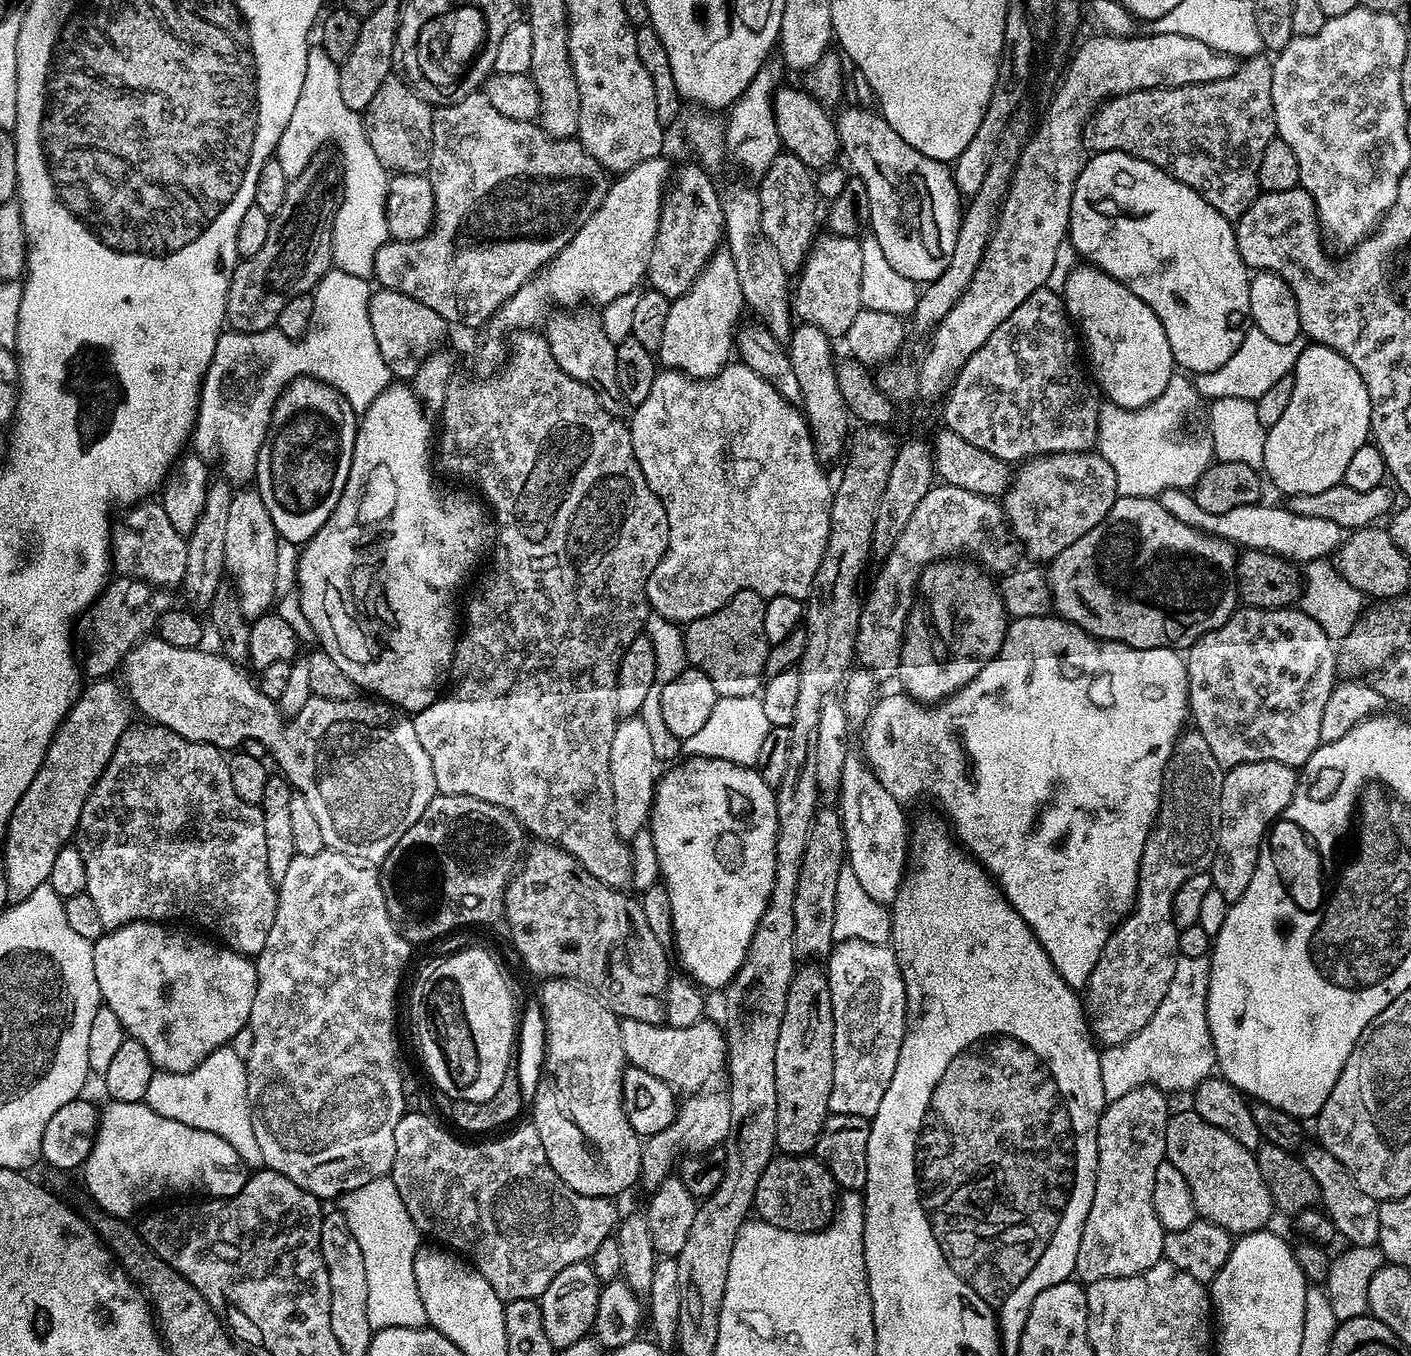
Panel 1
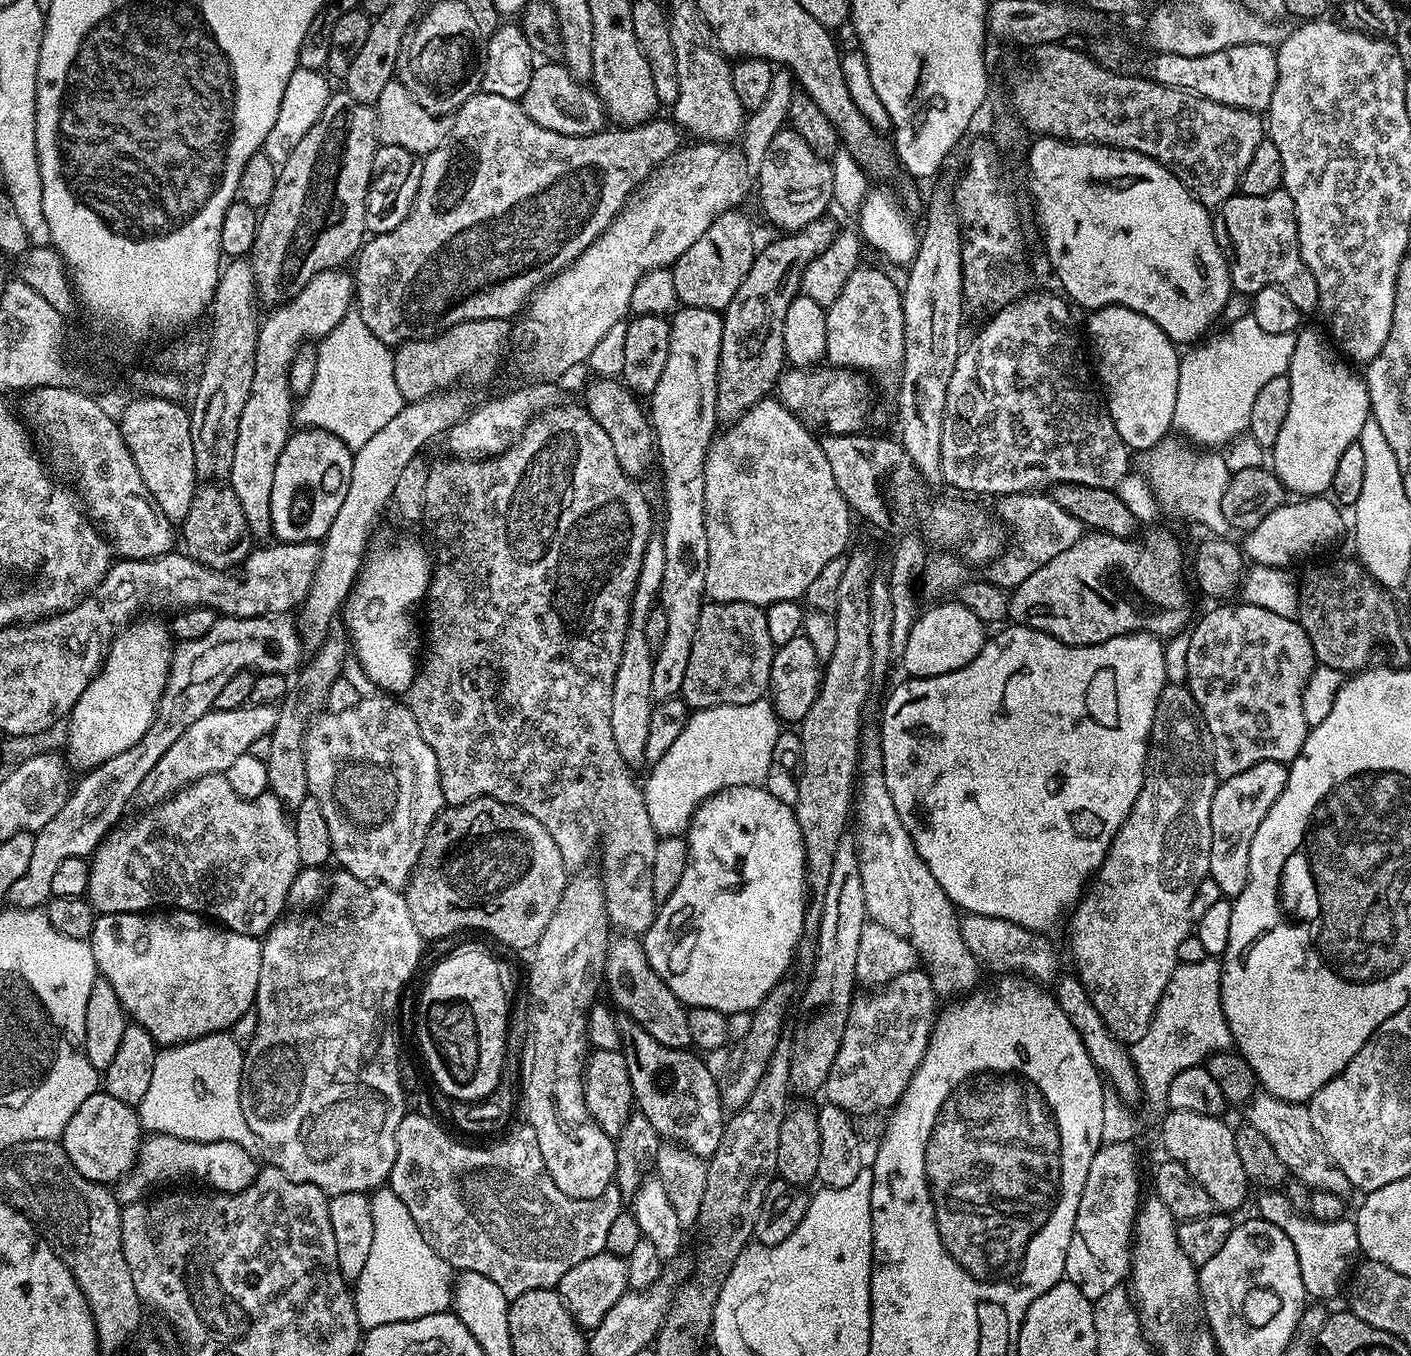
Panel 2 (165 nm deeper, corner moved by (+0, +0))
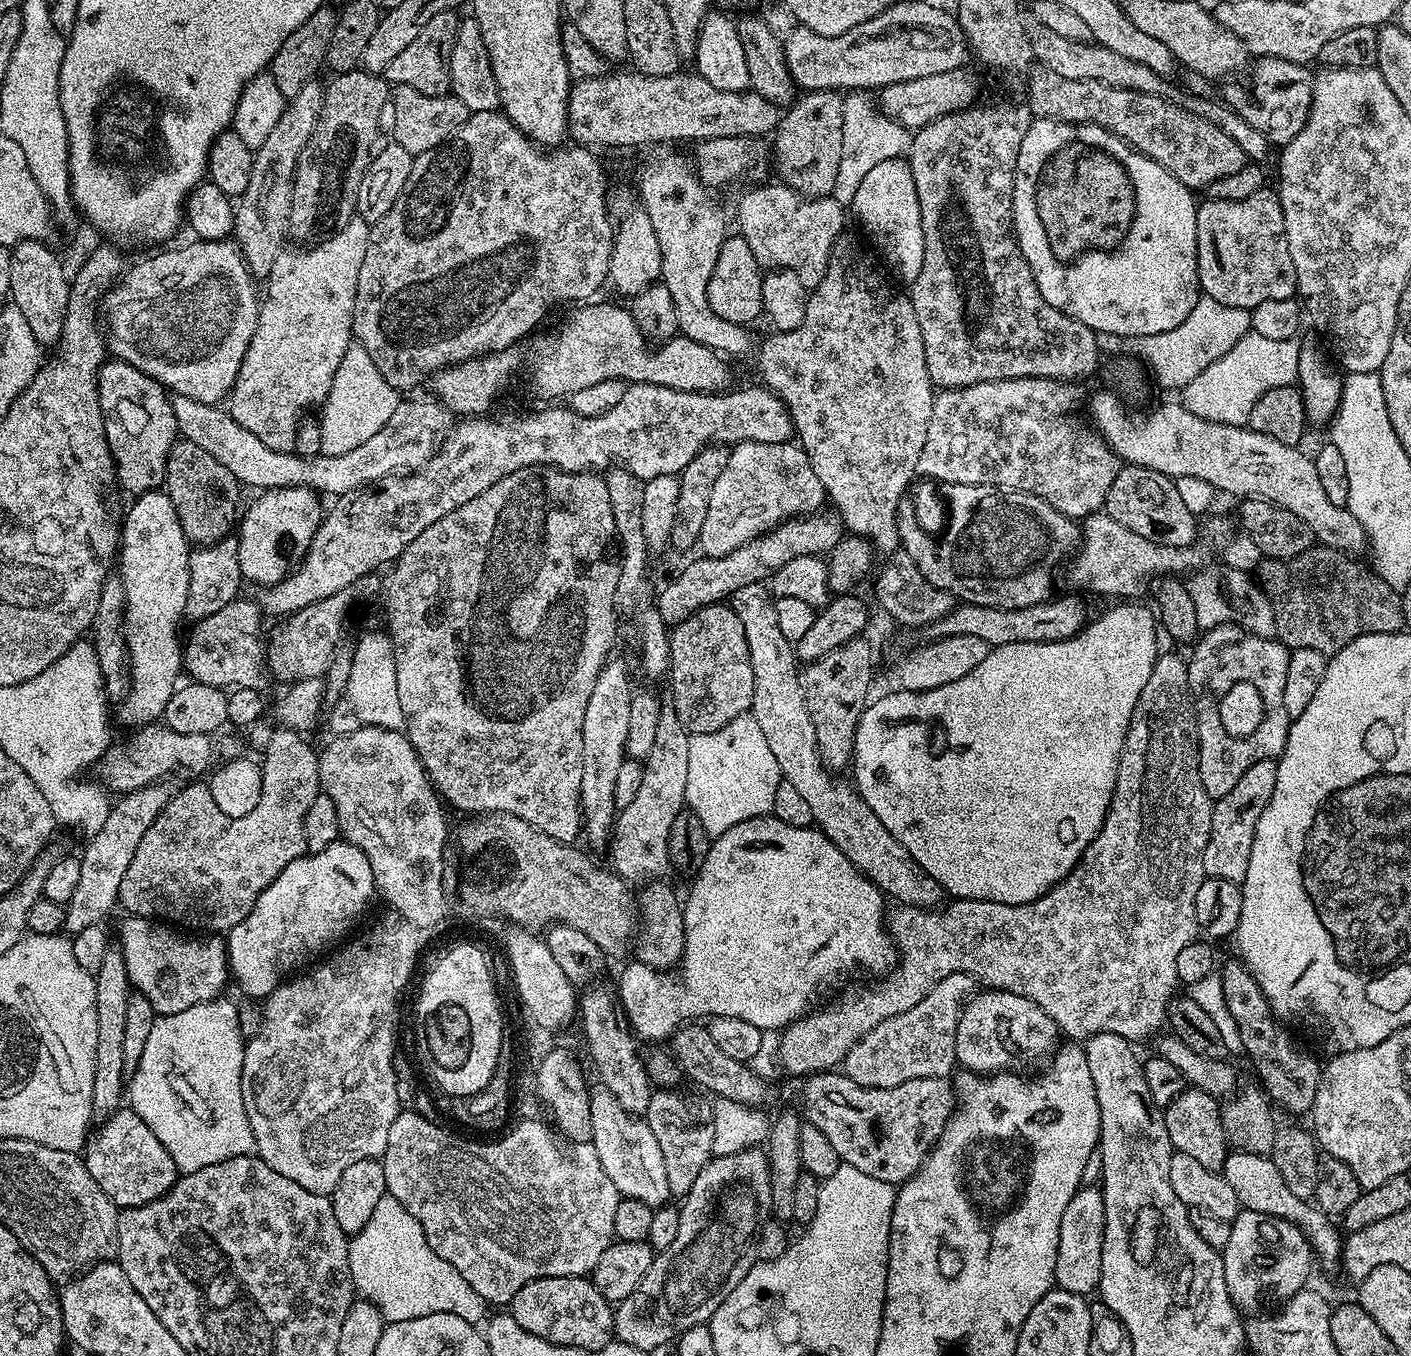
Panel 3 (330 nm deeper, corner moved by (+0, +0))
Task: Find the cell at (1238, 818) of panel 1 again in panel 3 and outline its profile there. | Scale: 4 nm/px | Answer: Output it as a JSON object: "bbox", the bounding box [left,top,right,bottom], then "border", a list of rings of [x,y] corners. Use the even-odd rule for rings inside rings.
{"bbox":[1202,760,1278,885],"border":[[[1276,760],[1254,762],[1254,766],[1250,766],[1250,770],[1246,770],[1238,782],[1234,782],[1230,794],[1213,803],[1210,838],[1202,858],[1205,877],[1213,876],[1243,885],[1246,870],[1250,866],[1250,850],[1254,846],[1254,830],[1258,826],[1258,818],[1262,818],[1262,810],[1266,810],[1266,802],[1270,802],[1270,794],[1274,794],[1278,782],[1276,766]]]}

